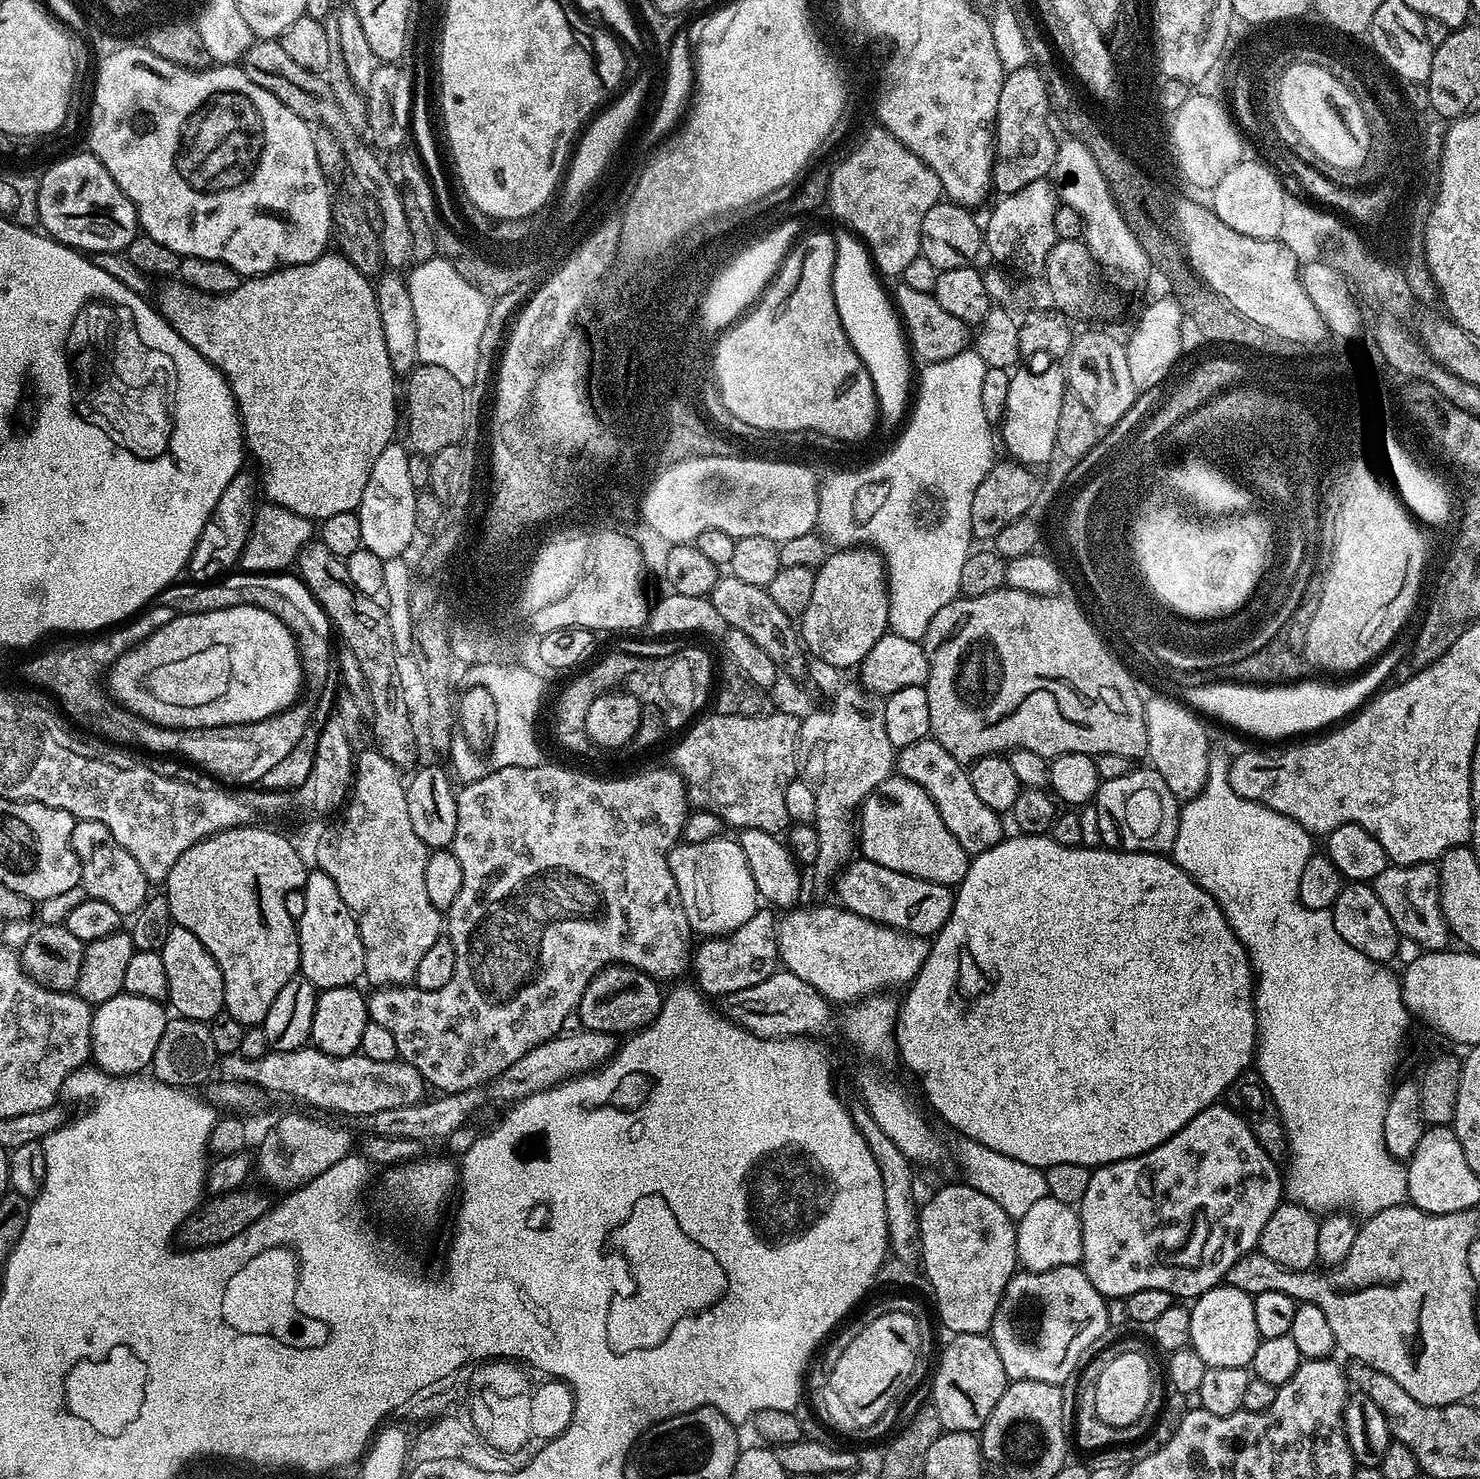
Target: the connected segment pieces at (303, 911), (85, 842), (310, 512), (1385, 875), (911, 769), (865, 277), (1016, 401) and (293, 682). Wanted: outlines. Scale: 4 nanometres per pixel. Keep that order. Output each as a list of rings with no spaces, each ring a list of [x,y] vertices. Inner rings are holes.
[[[319,870],[309,871],[302,889],[304,905],[298,912],[300,933],[300,972],[318,990],[346,988],[357,983],[364,974],[364,947],[356,916],[342,902],[334,878]]]
[[[77,820],[72,849],[80,863],[80,884],[91,899],[114,906],[124,918],[131,917],[143,906],[150,895],[150,882],[146,874],[142,874],[142,866],[134,862],[134,854],[130,854],[126,846],[118,846],[118,838],[114,838],[102,822]]]
[[[328,250],[324,255],[314,258],[314,262],[306,262],[305,264],[295,264],[289,268],[277,268],[274,272],[267,272],[265,276],[249,276],[241,279],[240,285],[234,290],[230,290],[225,296],[215,296],[214,294],[206,294],[205,292],[199,292],[191,288],[189,284],[181,284],[179,282],[173,282],[173,284],[166,284],[170,282],[164,282],[160,288],[160,293],[157,294],[155,303],[158,305],[158,311],[161,316],[167,320],[168,325],[171,326],[178,335],[181,336],[186,342],[190,342],[190,346],[194,346],[194,350],[198,350],[198,354],[202,354],[202,358],[209,360],[213,366],[218,369],[222,375],[226,378],[226,382],[230,386],[230,390],[234,394],[236,399],[236,408],[240,411],[240,424],[244,427],[244,446],[249,457],[252,456],[256,459],[256,464],[260,467],[258,471],[258,480],[262,485],[262,492],[264,492],[271,503],[282,506],[286,510],[290,510],[294,514],[306,517],[307,520],[313,522],[319,522],[330,518],[330,514],[342,514],[343,512],[356,512],[359,504],[362,502],[362,492],[366,487],[367,479],[370,476],[370,468],[374,464],[374,460],[378,458],[378,454],[381,454],[382,450],[385,450],[386,446],[393,443],[394,437],[392,436],[396,432],[396,400],[398,404],[398,388],[396,392],[396,379],[398,379],[397,373],[393,371],[391,366],[390,356],[387,354],[386,340],[383,337],[383,328],[379,320],[378,306],[376,305],[375,287],[373,281],[369,277],[363,276],[359,270],[354,267],[345,256],[341,256],[339,251]]]
[[[1435,863],[1430,864],[1394,864],[1375,873],[1371,881],[1372,888],[1378,894],[1386,914],[1394,922],[1401,937],[1413,939],[1424,950],[1436,948],[1444,950],[1449,947],[1450,929],[1442,914],[1440,905],[1440,873]]]
[[[931,738],[919,740],[899,749],[894,768],[899,775],[920,784],[922,790],[930,794],[934,806],[938,806],[938,814],[942,814],[942,822],[946,822],[946,830],[958,838],[958,846],[962,846],[969,857],[982,854],[1005,839],[1001,813],[990,810],[986,802],[980,801],[978,794],[974,794],[974,786],[970,786],[968,768],[956,761],[948,751],[942,750],[938,741]]]
[[[849,231],[838,232],[835,244],[834,286],[835,306],[842,320],[843,329],[855,348],[856,356],[862,358],[867,379],[874,386],[878,414],[878,430],[884,434],[893,435],[903,423],[908,412],[910,402],[910,388],[908,392],[908,360],[910,350],[906,334],[903,330],[902,321],[895,305],[878,280],[875,265],[871,260],[871,253],[862,240]]]
[[[1045,366],[1039,370],[1023,371],[1013,371],[1010,375],[1010,394],[1006,394],[1006,406],[998,424],[998,436],[1004,439],[1004,448],[1012,455],[1009,457],[1015,463],[1025,466],[1047,465],[1056,452],[1058,410],[1062,410],[1066,395],[1065,369]]]
[[[240,605],[234,606],[230,609],[214,610],[210,613],[186,613],[184,615],[177,615],[168,624],[162,626],[156,633],[150,634],[143,643],[133,646],[128,652],[122,654],[115,662],[111,664],[111,667],[107,669],[106,676],[108,676],[107,691],[110,693],[111,699],[115,700],[121,708],[127,708],[129,712],[138,714],[143,720],[148,720],[152,724],[160,724],[163,728],[225,728],[230,724],[244,724],[244,723],[256,723],[262,719],[268,719],[272,715],[278,715],[282,711],[286,711],[287,708],[297,703],[301,699],[300,686],[302,690],[302,681],[305,679],[304,670],[301,667],[300,648],[296,644],[296,638],[293,636],[292,631],[288,629],[282,621],[280,621],[279,615],[273,612],[271,608],[259,608],[252,605]]]

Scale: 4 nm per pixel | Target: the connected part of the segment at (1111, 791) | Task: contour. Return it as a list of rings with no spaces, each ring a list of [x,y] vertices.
[[[1151,766],[1133,767],[1131,772],[1122,774],[1122,778],[1110,778],[1101,780],[1100,788],[1096,791],[1094,801],[1094,815],[1098,818],[1098,830],[1100,839],[1109,848],[1126,852],[1158,852],[1161,854],[1171,853],[1174,846],[1174,838],[1178,834],[1178,822],[1182,804],[1162,782],[1162,774],[1158,774]]]

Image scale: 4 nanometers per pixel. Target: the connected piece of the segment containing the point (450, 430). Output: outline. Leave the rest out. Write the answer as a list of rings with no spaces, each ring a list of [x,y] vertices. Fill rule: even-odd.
[[[417,363],[407,375],[408,389],[403,389],[402,400],[408,403],[408,440],[406,444],[413,453],[421,456],[431,457],[446,446],[454,446],[461,443],[465,438],[464,431],[468,428],[468,412],[470,404],[466,399],[466,392],[460,389],[458,379],[454,378],[445,367]]]

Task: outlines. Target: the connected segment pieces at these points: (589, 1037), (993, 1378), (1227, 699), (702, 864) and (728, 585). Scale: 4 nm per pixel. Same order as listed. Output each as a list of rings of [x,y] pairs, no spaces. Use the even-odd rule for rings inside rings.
[[[565,1031],[542,1042],[534,1050],[522,1054],[522,1058],[518,1058],[518,1062],[514,1062],[510,1070],[502,1070],[502,1074],[498,1074],[498,1078],[494,1078],[489,1084],[461,1092],[440,1094],[435,1097],[437,1100],[428,1098],[419,1104],[398,1106],[394,1110],[378,1110],[378,1114],[359,1117],[358,1124],[373,1136],[388,1136],[391,1140],[406,1138],[427,1142],[427,1140],[440,1140],[443,1136],[444,1139],[451,1137],[452,1133],[469,1123],[468,1118],[483,1106],[487,1096],[492,1100],[519,1102],[542,1090],[550,1090],[554,1086],[565,1084],[567,1080],[574,1080],[578,1076],[594,1072],[600,1065],[607,1064],[612,1059],[618,1047],[617,1037],[613,1033],[575,1031]]]
[[[956,1334],[951,1339],[932,1376],[930,1404],[938,1410],[944,1431],[979,1433],[986,1418],[990,1418],[990,1410],[998,1406],[998,1398],[1008,1389],[1006,1366],[1002,1366],[1002,1358],[998,1358],[998,1350],[994,1350],[987,1335]]]
[[[1391,645],[1376,658],[1371,668],[1370,682],[1358,682],[1350,678],[1340,685],[1316,680],[1295,681],[1284,685],[1208,683],[1196,687],[1182,686],[1178,696],[1184,706],[1199,715],[1214,718],[1246,734],[1272,740],[1268,742],[1314,730],[1320,732],[1353,715],[1375,695],[1391,677],[1392,668],[1405,657],[1405,648],[1403,650],[1398,645]]]
[[[724,839],[693,844],[680,842],[668,854],[668,865],[682,898],[688,925],[693,933],[704,938],[725,936],[727,932],[738,930],[742,922],[754,918],[758,911],[754,874],[750,874],[750,866],[746,866],[746,854],[742,854],[742,846],[735,839]]]
[[[726,574],[715,584],[709,599],[714,604],[714,610],[718,611],[730,628],[748,635],[777,665],[794,664],[799,660],[802,648],[793,619],[776,605],[765,587]]]

